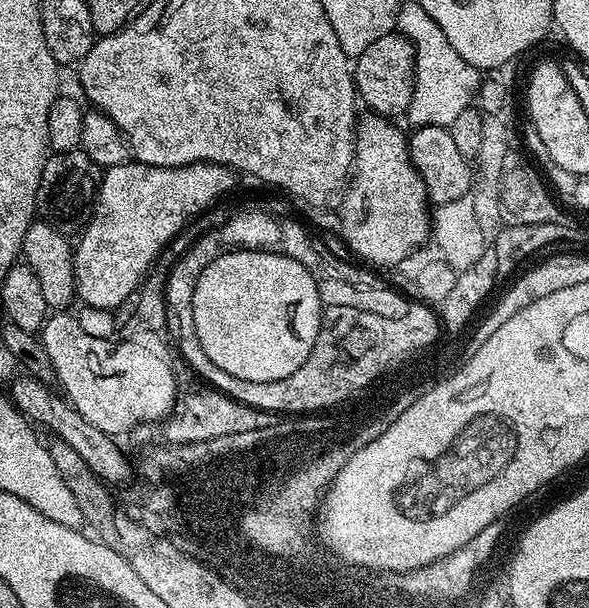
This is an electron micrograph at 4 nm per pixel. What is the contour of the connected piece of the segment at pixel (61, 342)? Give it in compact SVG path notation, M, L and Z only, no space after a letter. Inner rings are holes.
M55 311L48 316L41 330L41 340L49 359L55 368L55 380L61 386L62 392L75 410L93 427L101 427L101 431L112 435L120 435L126 429L134 430L144 423L162 422L171 416L177 404L177 380L168 362L160 358L151 349L143 345L134 345L131 341L123 341L115 345L105 339L93 339L93 335L85 335L81 331L78 316L67 311Z

